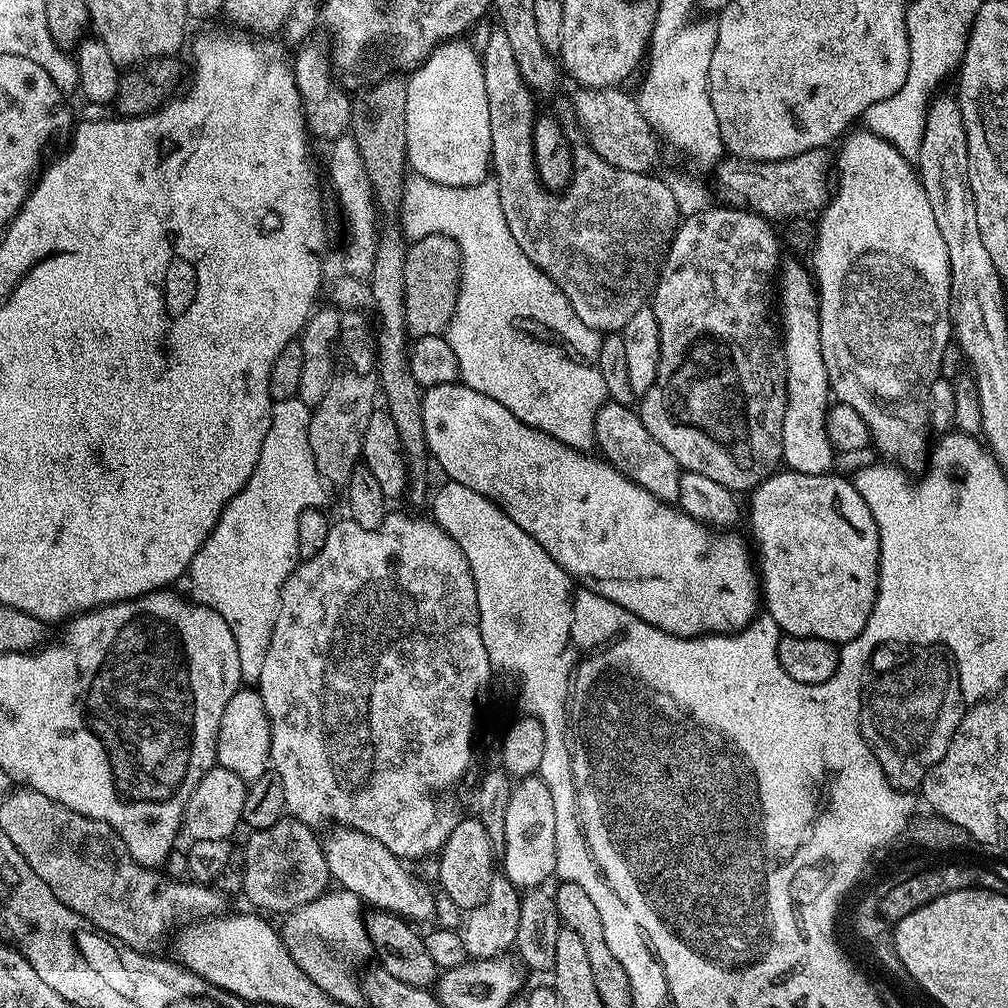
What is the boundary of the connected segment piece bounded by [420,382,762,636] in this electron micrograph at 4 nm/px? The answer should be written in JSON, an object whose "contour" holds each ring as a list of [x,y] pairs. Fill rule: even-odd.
{"contour":[[[463,382],[439,384],[433,388],[423,389],[420,405],[422,406],[422,426],[424,427],[424,437],[428,443],[428,454],[434,461],[435,467],[437,464],[448,475],[445,477],[451,483],[466,486],[498,504],[511,520],[518,522],[518,526],[522,526],[522,530],[526,530],[526,534],[533,536],[542,546],[542,550],[546,550],[546,554],[550,554],[550,558],[554,558],[554,562],[558,562],[558,566],[562,566],[562,570],[569,572],[572,579],[577,584],[581,584],[583,588],[589,588],[594,594],[630,610],[630,614],[642,618],[642,622],[650,622],[650,626],[675,636],[727,634],[738,632],[752,623],[758,612],[756,604],[758,608],[762,600],[762,589],[758,579],[758,568],[754,563],[754,556],[750,551],[747,539],[744,541],[740,536],[728,536],[732,534],[710,534],[707,524],[699,524],[693,516],[686,515],[680,511],[679,507],[673,506],[667,500],[654,498],[654,494],[650,494],[646,490],[642,490],[642,486],[630,482],[630,478],[626,478],[607,460],[597,458],[595,455],[593,455],[594,457],[588,456],[592,454],[566,446],[555,440],[550,434],[526,426],[524,422],[514,418],[514,414],[510,414],[510,410],[506,410],[506,406],[502,406],[502,402],[494,402],[494,398],[490,398],[486,394],[478,394],[478,390],[466,386]]]}

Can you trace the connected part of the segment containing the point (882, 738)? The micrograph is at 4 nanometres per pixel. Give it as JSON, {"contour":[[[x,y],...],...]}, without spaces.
{"contour":[[[936,650],[917,652],[920,652],[917,656],[882,673],[873,684],[871,681],[860,706],[860,733],[864,735],[864,741],[870,746],[874,758],[878,758],[888,781],[894,788],[901,790],[919,789],[926,773],[935,764],[942,762],[966,711],[966,701],[960,689],[960,673],[953,661]]]}

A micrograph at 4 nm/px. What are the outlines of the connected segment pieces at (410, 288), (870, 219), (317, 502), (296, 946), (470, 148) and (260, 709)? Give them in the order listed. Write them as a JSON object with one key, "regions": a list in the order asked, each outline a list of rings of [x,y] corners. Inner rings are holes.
{"regions":[[[[430,234],[408,244],[404,267],[406,326],[412,338],[438,336],[448,331],[460,289],[460,247],[449,236]]],[[[852,130],[839,141],[840,153],[834,156],[834,195],[828,205],[819,213],[816,225],[816,250],[810,264],[814,269],[814,280],[818,285],[820,298],[820,337],[822,338],[822,358],[826,362],[826,374],[831,395],[846,406],[854,406],[858,414],[862,414],[862,422],[866,422],[871,443],[881,452],[883,459],[895,462],[909,473],[916,474],[927,465],[930,459],[930,421],[928,419],[928,403],[930,388],[936,380],[941,379],[940,367],[942,354],[953,339],[952,311],[952,271],[950,270],[950,254],[946,254],[946,241],[938,230],[938,222],[934,222],[934,210],[930,210],[930,198],[926,198],[926,190],[922,186],[913,161],[907,160],[890,142],[878,138],[878,134],[867,130]]],[[[298,398],[273,403],[270,430],[266,430],[254,474],[250,474],[244,489],[225,506],[214,530],[206,538],[198,554],[194,554],[182,577],[182,592],[187,599],[193,604],[201,604],[222,614],[238,646],[241,673],[252,672],[252,676],[256,678],[262,672],[262,662],[266,662],[266,650],[270,646],[274,622],[280,609],[280,592],[288,581],[288,575],[296,569],[300,560],[298,518],[311,508],[323,509],[330,492],[329,485],[324,483],[314,466],[314,454],[308,441],[308,423],[311,417],[312,408]]],[[[339,886],[323,892],[314,902],[283,917],[282,935],[288,953],[327,996],[346,1006],[361,1003],[362,984],[352,973],[352,963],[364,960],[372,952],[372,943],[364,925],[362,902],[350,890]]],[[[453,38],[439,44],[406,80],[408,168],[430,182],[459,188],[485,183],[492,163],[484,62],[481,53],[466,41]]],[[[237,689],[226,704],[219,719],[219,732],[216,739],[216,761],[219,767],[238,774],[244,781],[251,782],[265,775],[271,763],[269,718],[257,689]]]]}

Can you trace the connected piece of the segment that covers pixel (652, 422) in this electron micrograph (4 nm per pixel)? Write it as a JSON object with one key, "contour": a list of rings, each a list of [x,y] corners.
{"contour":[[[705,206],[699,212],[687,213],[680,221],[667,253],[660,265],[658,279],[650,297],[650,307],[654,318],[658,318],[658,338],[660,339],[660,353],[656,377],[646,390],[646,394],[639,401],[638,411],[646,430],[654,434],[666,451],[671,454],[681,469],[694,474],[706,474],[718,486],[726,486],[737,494],[751,493],[765,478],[771,476],[782,464],[782,422],[788,405],[788,375],[784,361],[784,346],[781,333],[778,331],[777,321],[774,319],[774,281],[778,276],[778,269],[782,264],[782,240],[774,229],[773,221],[765,220],[747,208],[739,206],[723,206],[711,208]]]}

